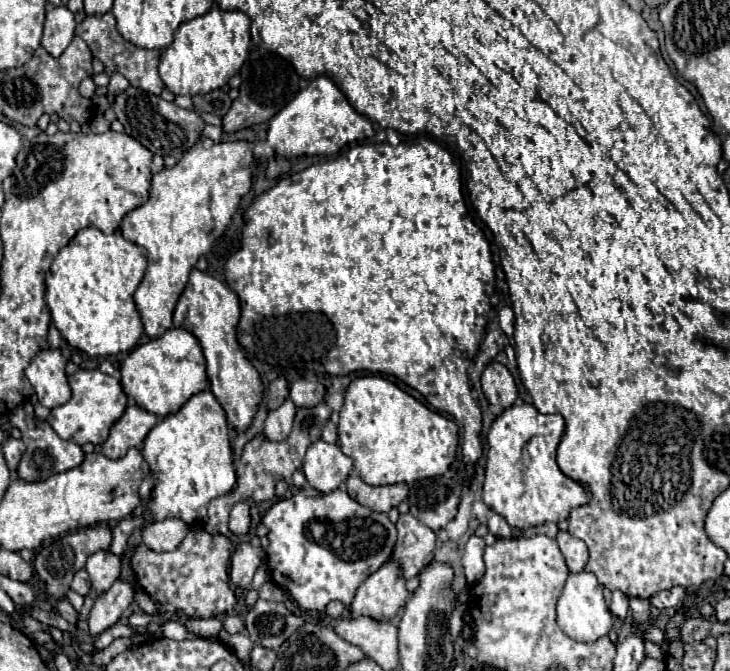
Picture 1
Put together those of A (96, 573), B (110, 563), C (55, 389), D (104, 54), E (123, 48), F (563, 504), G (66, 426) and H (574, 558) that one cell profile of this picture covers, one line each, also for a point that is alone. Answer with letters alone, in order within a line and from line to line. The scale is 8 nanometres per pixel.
A B
C
D E
F
G
H

